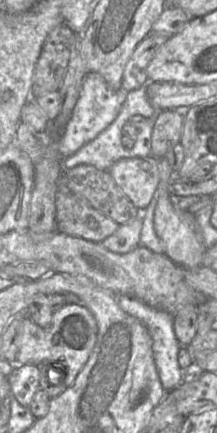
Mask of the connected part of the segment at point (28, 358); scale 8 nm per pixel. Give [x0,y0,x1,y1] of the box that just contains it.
[16,303,97,386]

